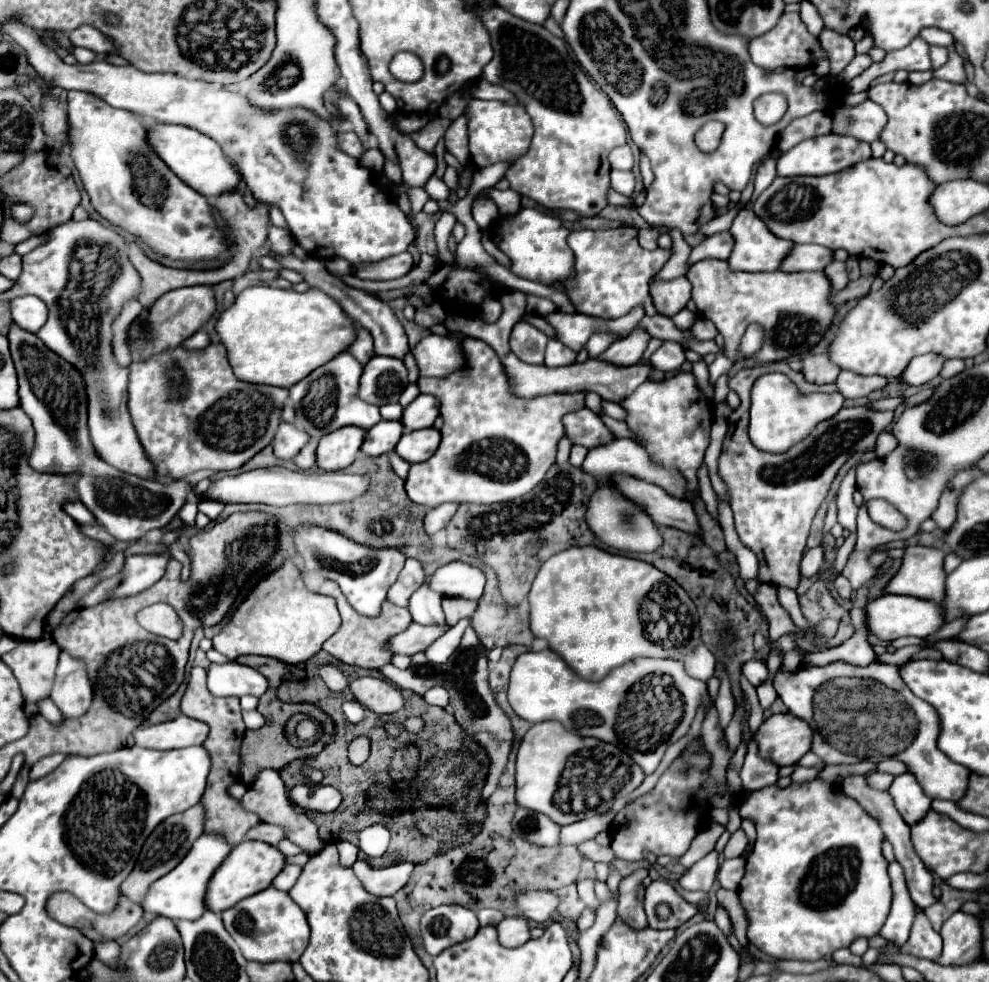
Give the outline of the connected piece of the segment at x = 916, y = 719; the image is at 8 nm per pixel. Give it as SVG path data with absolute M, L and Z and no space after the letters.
M831 662L827 666L813 666L803 668L793 674L783 674L781 670L775 676L773 682L779 698L789 708L789 712L801 720L805 720L813 734L813 746L819 754L819 758L825 764L837 764L845 762L845 756L855 756L859 760L879 762L885 758L897 758L907 766L907 770L917 778L923 792L929 794L929 798L959 802L967 794L969 786L969 770L965 766L951 762L939 748L937 738L941 732L939 716L933 710L933 706L925 704L921 698L917 698L907 684L899 676L899 666L891 664L869 664L869 666L853 666L845 662Z

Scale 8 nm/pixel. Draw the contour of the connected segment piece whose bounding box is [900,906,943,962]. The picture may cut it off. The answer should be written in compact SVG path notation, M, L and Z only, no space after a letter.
M915 906L915 920L911 926L911 936L907 944L900 947L900 951L935 962L941 956L941 950L943 950L941 934L931 928L929 918L925 916L923 908Z

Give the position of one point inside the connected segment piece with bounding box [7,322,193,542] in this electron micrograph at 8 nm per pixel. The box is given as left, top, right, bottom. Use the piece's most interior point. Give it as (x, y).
(52, 393)

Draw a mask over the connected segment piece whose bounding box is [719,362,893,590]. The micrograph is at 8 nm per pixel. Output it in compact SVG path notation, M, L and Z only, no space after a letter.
M771 362L739 370L729 380L729 388L739 394L741 406L727 418L729 428L723 440L723 452L719 456L719 476L727 486L729 506L735 516L735 530L739 534L739 540L745 548L755 552L759 560L757 580L797 590L801 580L799 560L805 550L809 526L821 502L825 500L831 482L853 454L875 450L877 436L885 432L893 422L893 412L873 410L871 406L843 408L837 416L819 422L809 436L791 446L787 452L763 452L753 446L747 430L751 386L761 374L768 372L780 372L789 376L801 394L811 392L811 382L807 382L801 372L791 370L787 362Z

